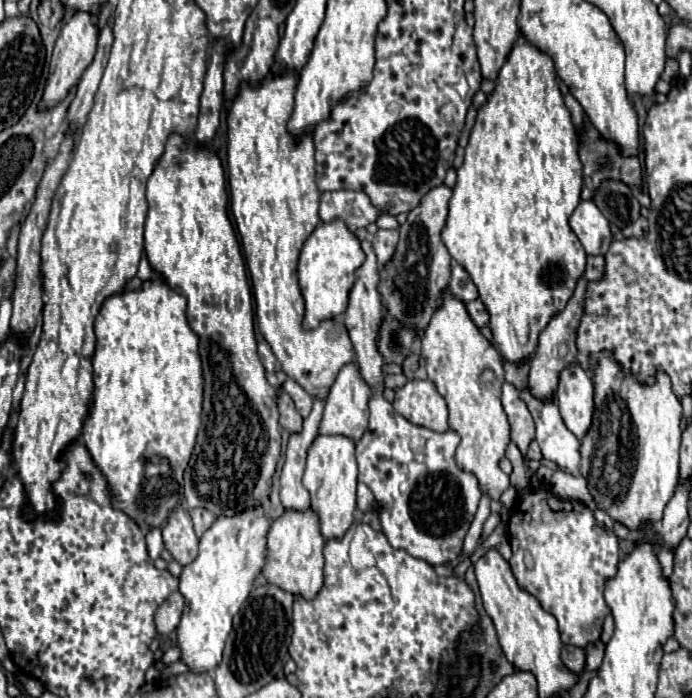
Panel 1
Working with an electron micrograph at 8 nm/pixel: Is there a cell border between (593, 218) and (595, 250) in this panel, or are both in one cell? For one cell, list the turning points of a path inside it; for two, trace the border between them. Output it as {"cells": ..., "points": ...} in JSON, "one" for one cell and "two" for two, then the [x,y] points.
{"cells":"one","points":[[586,228],[594,239]]}

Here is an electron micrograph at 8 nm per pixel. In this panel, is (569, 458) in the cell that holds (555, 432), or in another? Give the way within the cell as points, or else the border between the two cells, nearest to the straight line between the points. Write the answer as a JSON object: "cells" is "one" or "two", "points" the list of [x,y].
{"cells":"one","points":[[564,444]]}

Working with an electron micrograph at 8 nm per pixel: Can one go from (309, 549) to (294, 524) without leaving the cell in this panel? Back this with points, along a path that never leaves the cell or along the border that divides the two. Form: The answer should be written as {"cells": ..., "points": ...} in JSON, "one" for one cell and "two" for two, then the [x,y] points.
{"cells":"one","points":[[305,529]]}

